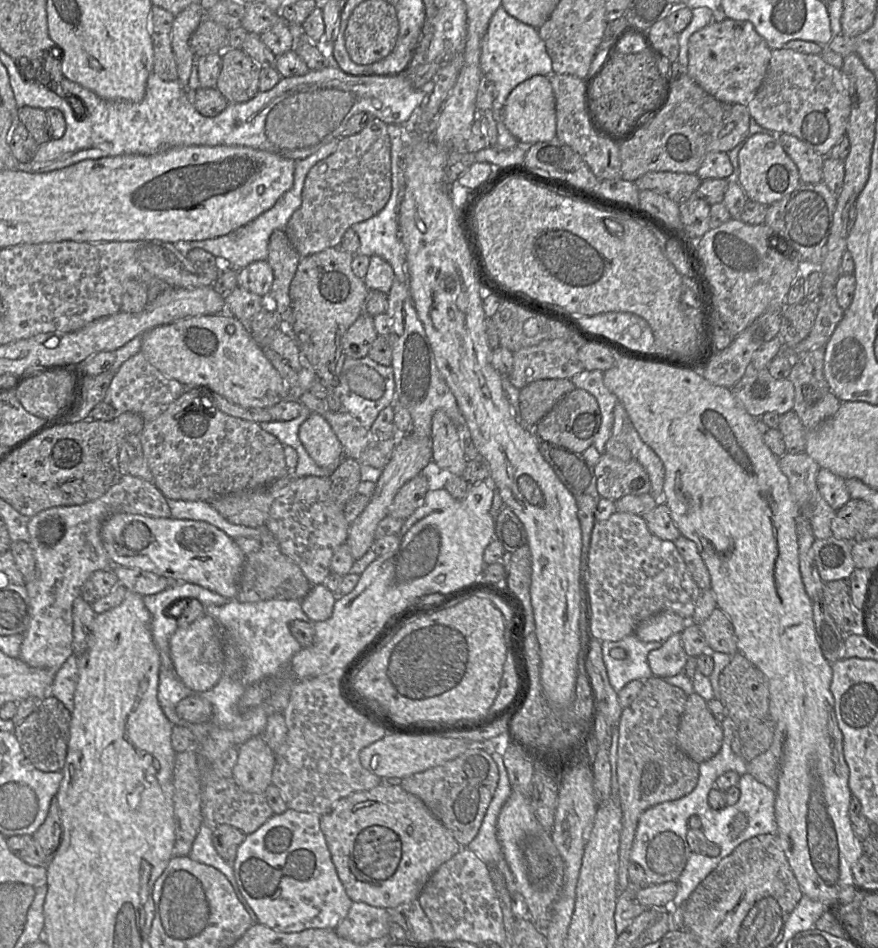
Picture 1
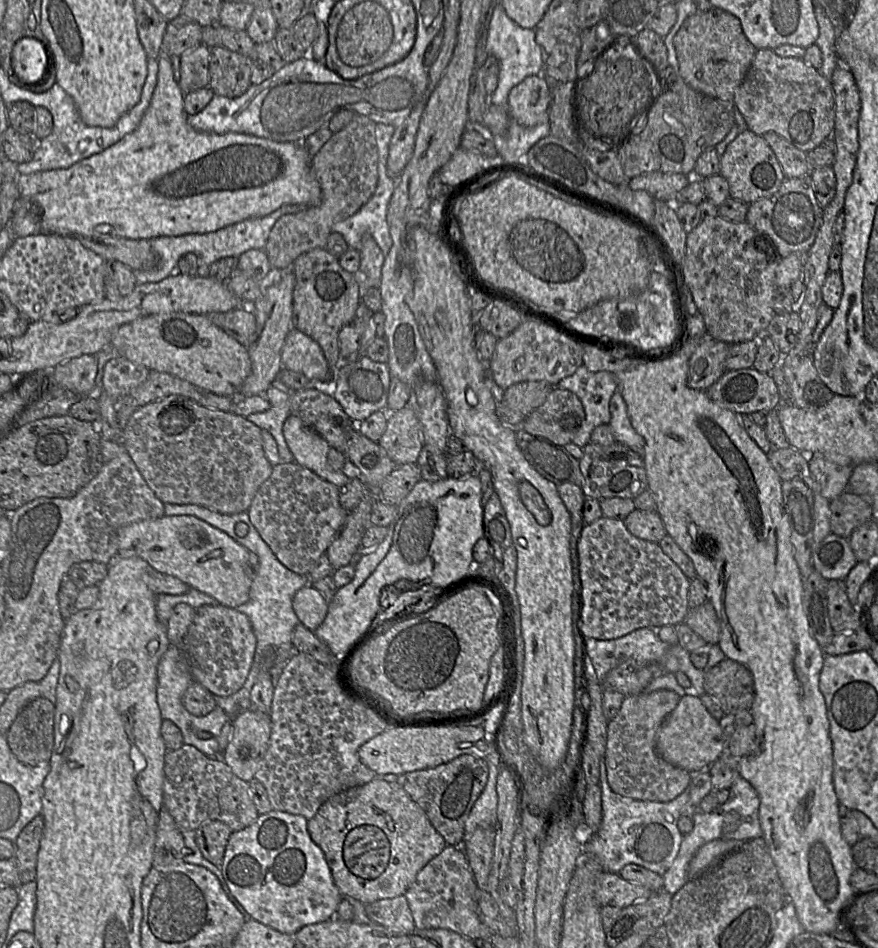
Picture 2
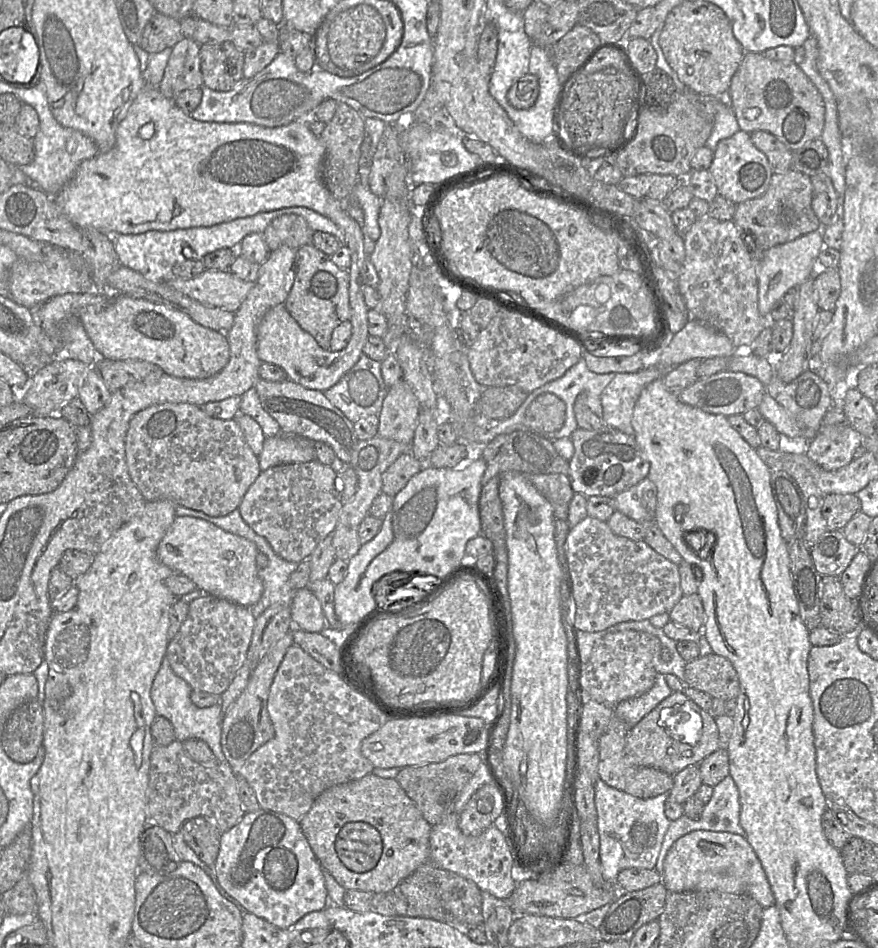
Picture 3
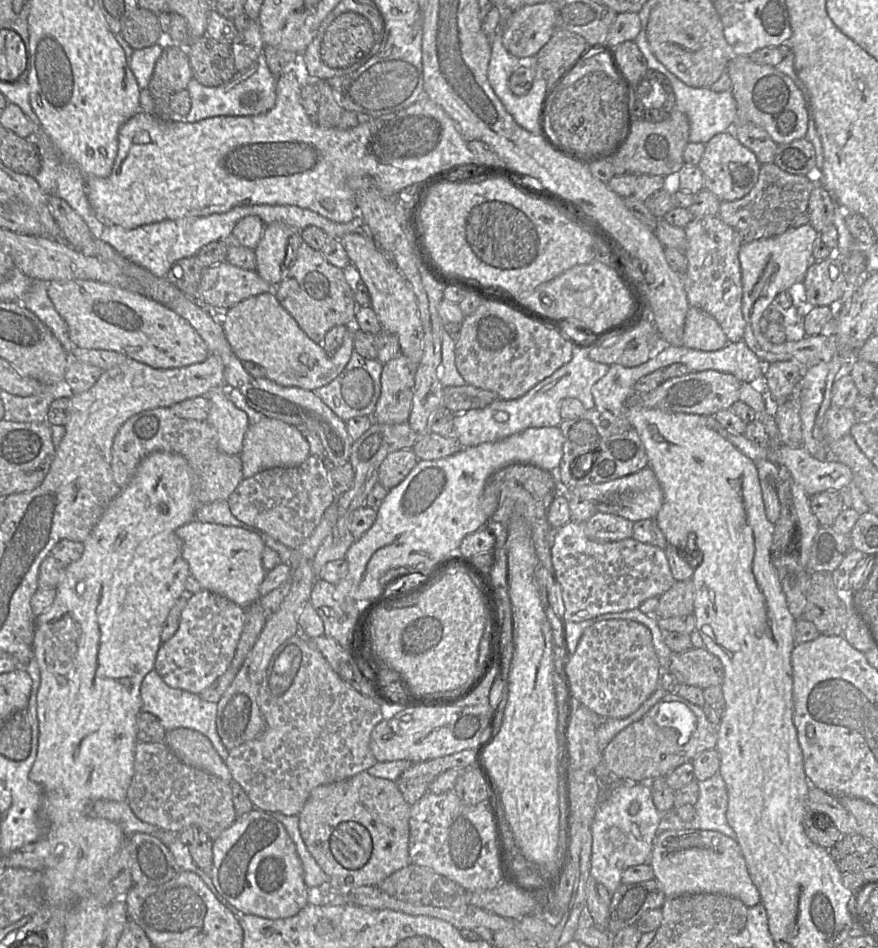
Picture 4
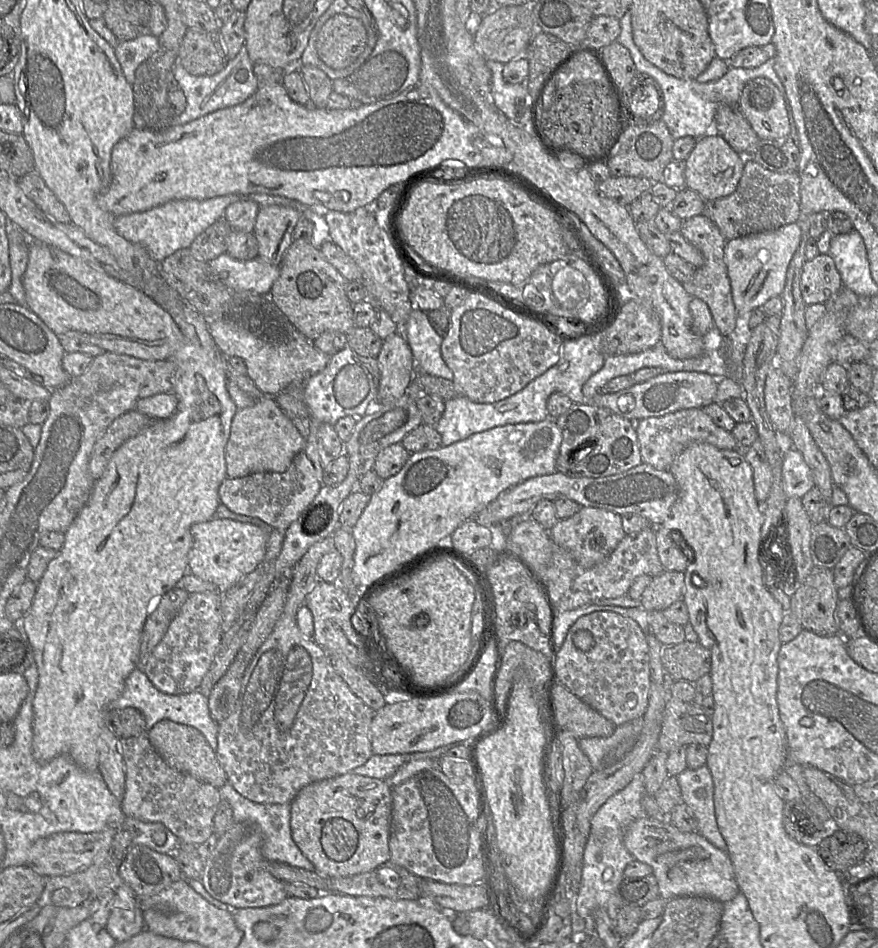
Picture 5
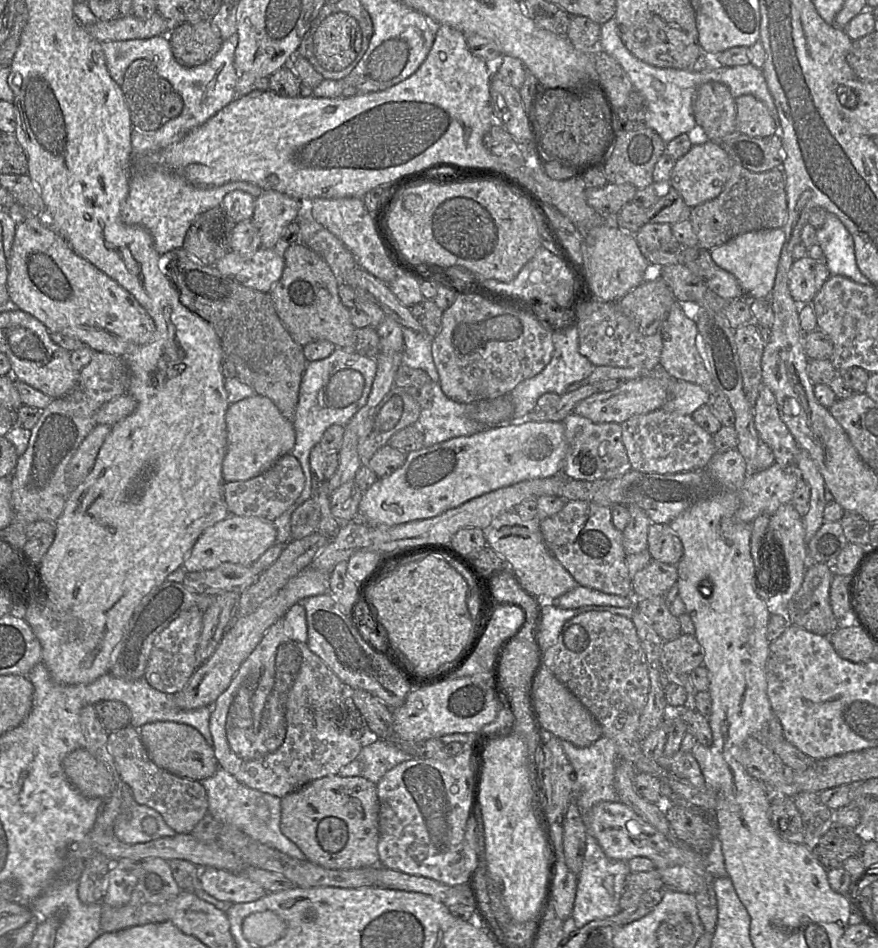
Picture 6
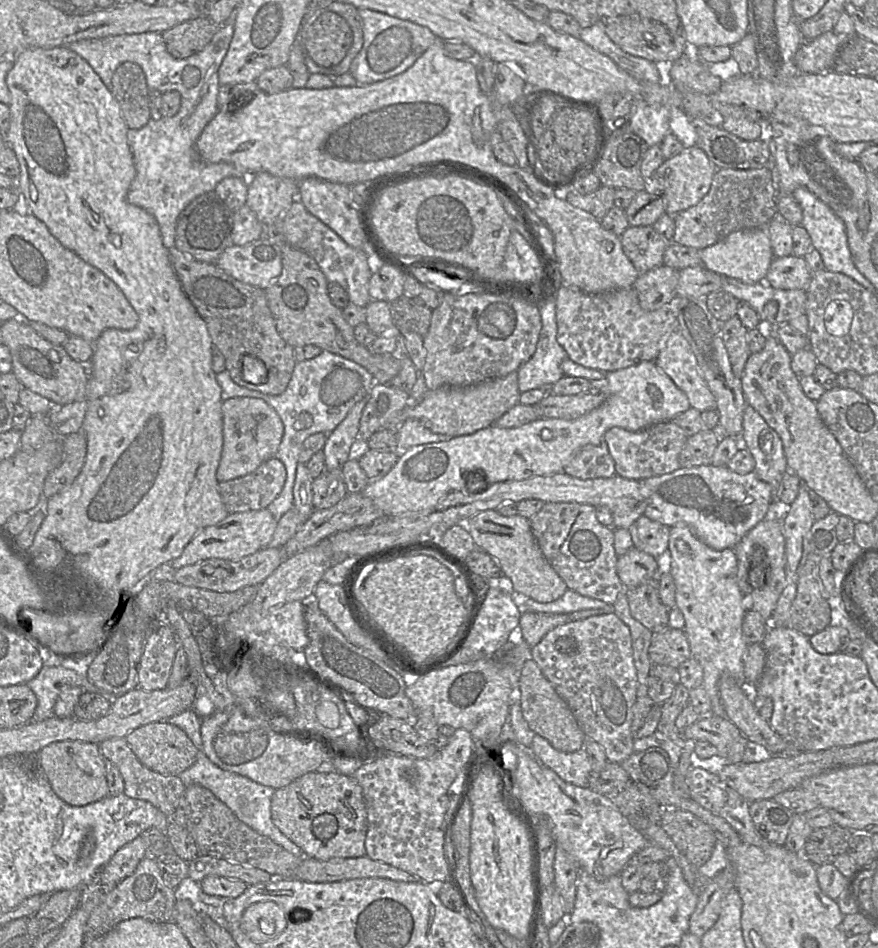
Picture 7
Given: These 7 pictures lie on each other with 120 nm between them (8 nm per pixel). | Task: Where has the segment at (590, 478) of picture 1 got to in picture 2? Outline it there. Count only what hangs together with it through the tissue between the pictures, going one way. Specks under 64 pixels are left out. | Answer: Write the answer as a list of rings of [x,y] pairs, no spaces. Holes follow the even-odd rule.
[[[519,427],[516,441],[527,462],[544,478],[556,486],[564,483],[582,486],[584,477],[580,470],[580,459],[573,457],[564,446]]]

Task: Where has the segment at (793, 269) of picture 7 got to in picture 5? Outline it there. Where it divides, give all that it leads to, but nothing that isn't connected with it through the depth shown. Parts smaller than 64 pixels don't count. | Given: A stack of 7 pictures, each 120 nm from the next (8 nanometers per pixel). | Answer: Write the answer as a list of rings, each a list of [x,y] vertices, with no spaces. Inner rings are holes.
[[[818,254],[812,260],[805,261],[801,277],[800,291],[804,303],[807,305],[826,303],[844,288],[835,263],[829,254]]]

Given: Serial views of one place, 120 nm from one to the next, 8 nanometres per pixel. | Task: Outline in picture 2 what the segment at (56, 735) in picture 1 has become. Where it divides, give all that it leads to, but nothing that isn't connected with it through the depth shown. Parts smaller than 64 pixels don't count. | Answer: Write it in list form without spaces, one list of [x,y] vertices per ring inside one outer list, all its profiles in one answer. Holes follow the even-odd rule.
[[[39,697],[28,703],[5,734],[11,752],[23,764],[50,761],[54,747],[55,704]]]

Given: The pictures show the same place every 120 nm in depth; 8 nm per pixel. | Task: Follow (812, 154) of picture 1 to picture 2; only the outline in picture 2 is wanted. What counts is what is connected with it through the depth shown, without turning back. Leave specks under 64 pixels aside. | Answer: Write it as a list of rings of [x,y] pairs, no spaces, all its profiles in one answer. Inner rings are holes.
[[[767,132],[762,136],[773,150],[786,177],[809,175],[813,170],[807,160],[806,152],[795,147],[784,137],[776,132]]]

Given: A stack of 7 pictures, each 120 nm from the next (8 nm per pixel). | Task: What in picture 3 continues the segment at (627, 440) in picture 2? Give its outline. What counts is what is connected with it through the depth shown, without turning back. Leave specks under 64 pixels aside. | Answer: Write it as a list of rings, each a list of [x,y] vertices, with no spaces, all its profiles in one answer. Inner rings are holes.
[[[657,365],[634,373],[617,373],[601,394],[604,423],[626,435],[635,436],[632,426],[634,406],[642,390],[668,370]]]

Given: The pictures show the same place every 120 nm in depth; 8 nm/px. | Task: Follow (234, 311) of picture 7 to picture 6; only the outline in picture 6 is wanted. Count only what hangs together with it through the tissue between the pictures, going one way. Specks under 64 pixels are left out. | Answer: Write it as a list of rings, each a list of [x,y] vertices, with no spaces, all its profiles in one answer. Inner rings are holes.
[[[184,248],[171,250],[160,257],[160,268],[170,278],[180,293],[181,302],[208,321],[220,338],[226,354],[240,356],[251,370],[252,388],[256,394],[268,397],[291,423],[294,420],[300,383],[308,361],[303,347],[296,343],[279,318],[269,293],[246,287],[223,275],[214,265],[203,265]]]

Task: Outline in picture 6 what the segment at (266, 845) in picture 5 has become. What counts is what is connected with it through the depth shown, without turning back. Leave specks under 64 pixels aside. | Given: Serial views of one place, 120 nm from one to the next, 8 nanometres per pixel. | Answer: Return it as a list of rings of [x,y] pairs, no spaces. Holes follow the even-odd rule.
[[[218,767],[216,773],[199,781],[208,797],[208,813],[221,824],[232,825],[254,840],[277,849],[298,860],[307,860],[304,853],[280,830],[281,798],[251,789],[240,783],[234,776]]]

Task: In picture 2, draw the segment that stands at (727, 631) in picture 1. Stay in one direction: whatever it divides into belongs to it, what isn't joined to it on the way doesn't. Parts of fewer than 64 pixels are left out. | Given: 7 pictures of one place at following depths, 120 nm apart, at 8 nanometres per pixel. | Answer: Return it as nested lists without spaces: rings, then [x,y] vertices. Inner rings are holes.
[[[709,601],[690,608],[683,623],[707,644],[717,645],[720,637],[720,625],[716,612]]]

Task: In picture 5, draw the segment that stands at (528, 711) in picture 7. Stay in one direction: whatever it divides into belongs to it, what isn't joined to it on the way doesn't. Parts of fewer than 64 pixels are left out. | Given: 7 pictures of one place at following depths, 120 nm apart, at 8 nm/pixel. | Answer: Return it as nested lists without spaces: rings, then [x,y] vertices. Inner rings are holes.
[[[550,674],[551,701],[549,709],[556,730],[568,730],[576,738],[606,737],[615,726],[608,719],[571,693]]]

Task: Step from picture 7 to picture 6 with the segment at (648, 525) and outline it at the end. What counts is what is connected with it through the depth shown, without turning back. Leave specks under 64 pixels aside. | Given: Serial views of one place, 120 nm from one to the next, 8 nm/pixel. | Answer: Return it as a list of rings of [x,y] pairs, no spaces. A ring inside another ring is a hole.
[[[652,523],[648,528],[648,552],[652,560],[677,565],[683,554],[680,539],[668,524]]]

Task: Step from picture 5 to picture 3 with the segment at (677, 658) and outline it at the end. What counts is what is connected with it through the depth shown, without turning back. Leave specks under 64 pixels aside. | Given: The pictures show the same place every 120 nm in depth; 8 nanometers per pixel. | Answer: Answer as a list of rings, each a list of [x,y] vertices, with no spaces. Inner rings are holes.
[[[713,653],[686,663],[684,683],[723,701],[736,700],[740,693],[738,674],[731,662]]]

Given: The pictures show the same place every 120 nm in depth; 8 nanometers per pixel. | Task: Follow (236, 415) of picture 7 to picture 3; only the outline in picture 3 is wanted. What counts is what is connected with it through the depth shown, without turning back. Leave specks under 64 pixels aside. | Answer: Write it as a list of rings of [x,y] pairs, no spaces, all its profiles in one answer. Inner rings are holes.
[[[280,434],[266,437],[258,455],[261,471],[282,464],[307,463],[316,459],[314,442],[301,436]]]

